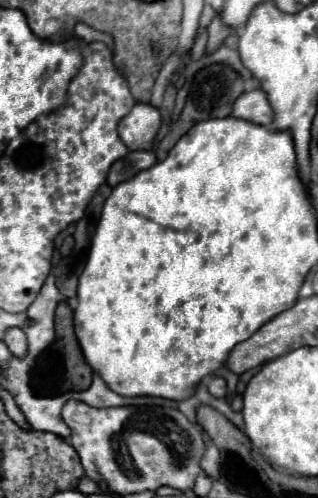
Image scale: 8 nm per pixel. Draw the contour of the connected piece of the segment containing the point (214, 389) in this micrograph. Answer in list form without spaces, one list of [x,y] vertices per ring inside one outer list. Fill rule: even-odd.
[[[212,377],[210,385],[208,385],[208,391],[214,397],[226,397],[226,381],[222,377]]]

